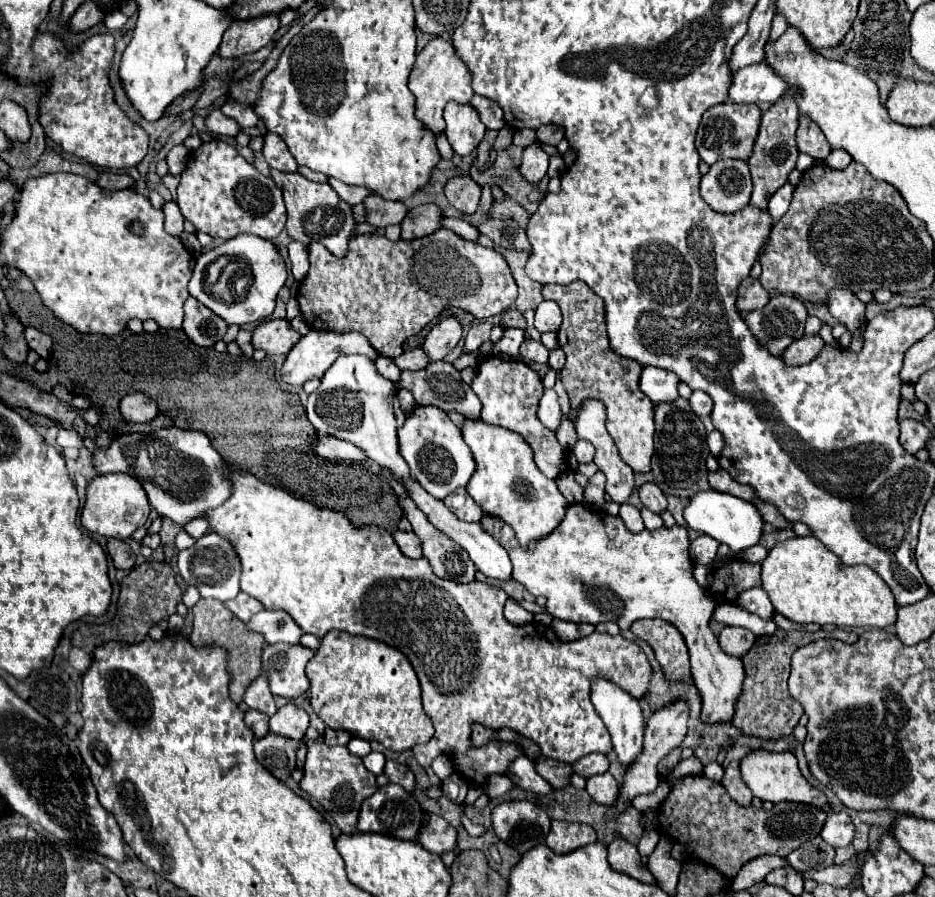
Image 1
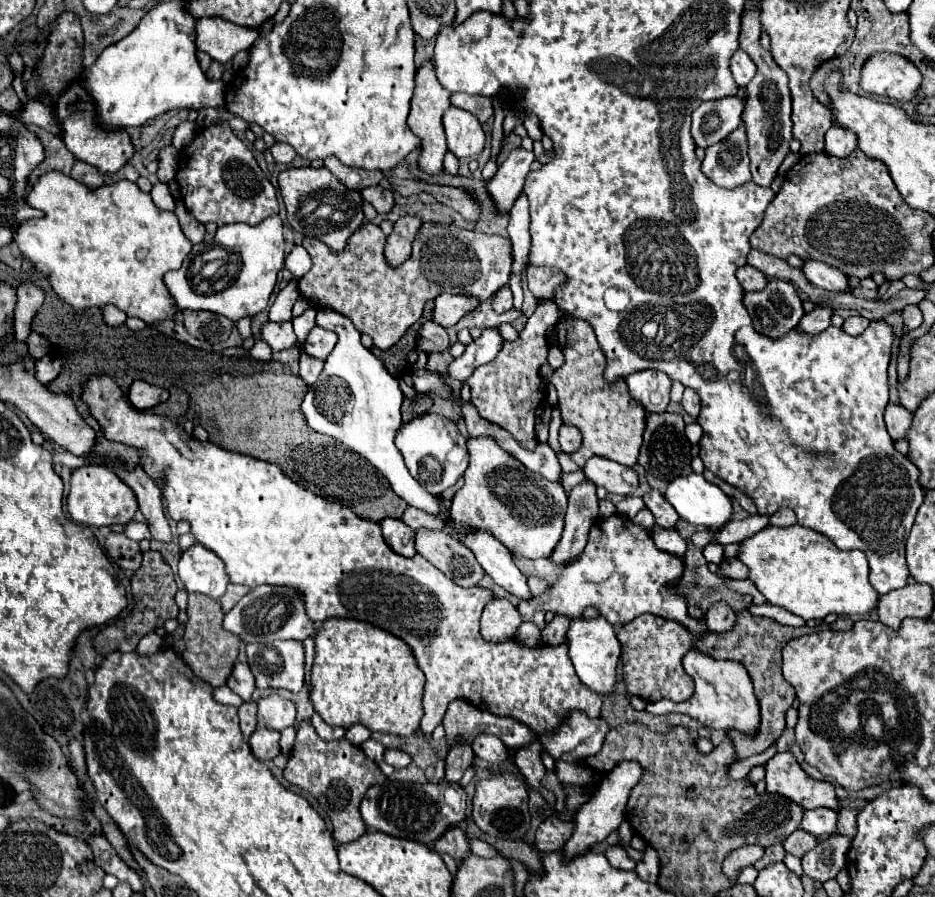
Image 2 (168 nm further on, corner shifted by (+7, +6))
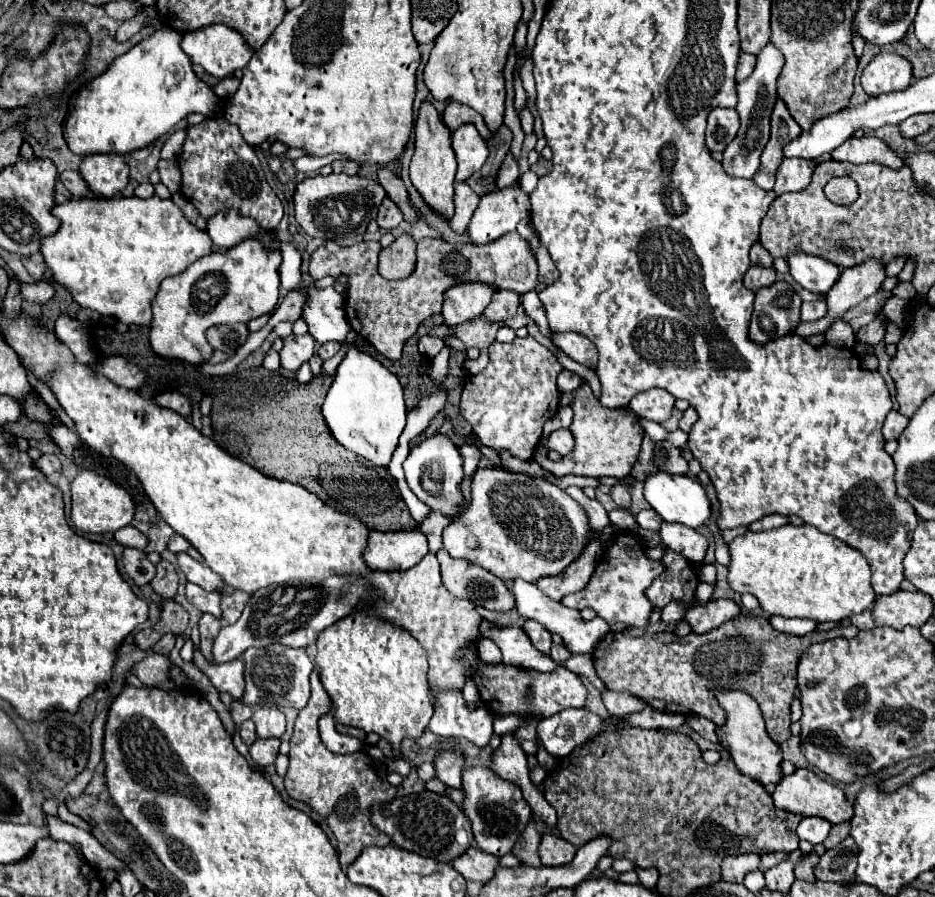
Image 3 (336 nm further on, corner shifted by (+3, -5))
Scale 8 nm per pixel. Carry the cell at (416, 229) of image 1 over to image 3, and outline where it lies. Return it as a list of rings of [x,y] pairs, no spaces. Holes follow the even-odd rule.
[[[410,234],[398,236],[392,246],[380,252],[378,272],[386,280],[404,280],[416,268],[416,240]]]

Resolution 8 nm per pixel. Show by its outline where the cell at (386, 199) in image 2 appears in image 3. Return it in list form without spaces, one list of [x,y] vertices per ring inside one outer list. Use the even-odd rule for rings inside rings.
[[[384,198],[384,202],[378,208],[378,218],[376,218],[378,226],[384,228],[384,230],[392,230],[402,222],[402,218],[404,216],[402,216],[400,208],[390,198]]]

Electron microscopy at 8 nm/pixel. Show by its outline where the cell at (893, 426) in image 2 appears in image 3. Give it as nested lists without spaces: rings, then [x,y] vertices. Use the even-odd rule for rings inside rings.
[[[892,410],[888,416],[886,416],[886,422],[884,422],[884,438],[886,440],[896,440],[900,434],[902,434],[902,430],[908,426],[908,418],[906,416],[902,416],[900,412],[896,412],[896,410]]]

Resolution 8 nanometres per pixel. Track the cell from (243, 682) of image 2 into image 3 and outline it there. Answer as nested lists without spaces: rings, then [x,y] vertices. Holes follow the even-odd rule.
[[[194,647],[193,661],[197,667],[210,678],[210,682],[216,686],[218,692],[228,692],[234,696],[234,700],[240,700],[244,696],[244,662],[232,660],[220,666],[214,666],[202,656],[199,648]]]

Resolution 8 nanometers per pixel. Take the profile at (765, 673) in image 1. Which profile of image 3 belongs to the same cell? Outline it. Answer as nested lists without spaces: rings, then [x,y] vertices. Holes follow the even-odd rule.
[[[740,614],[716,630],[706,634],[692,632],[682,638],[674,632],[656,632],[634,638],[610,632],[594,652],[594,668],[598,678],[614,692],[628,692],[654,710],[698,715],[718,726],[724,723],[725,714],[710,690],[742,688],[764,712],[770,738],[774,742],[784,742],[790,738],[790,704],[796,692],[796,664],[802,652],[814,642],[824,642],[836,636],[852,638],[856,634],[858,628],[848,624],[830,632],[790,636],[774,630],[762,616]],[[696,652],[698,664],[694,664]]]

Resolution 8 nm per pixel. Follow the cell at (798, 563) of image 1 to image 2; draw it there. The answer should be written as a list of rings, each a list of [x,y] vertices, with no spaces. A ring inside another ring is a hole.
[[[768,525],[766,529],[758,531],[756,535],[744,539],[740,543],[738,559],[748,567],[748,579],[756,585],[756,589],[766,597],[768,603],[780,605],[788,609],[794,615],[800,615],[802,619],[824,619],[828,613],[836,615],[864,615],[872,611],[878,603],[878,593],[868,581],[868,561],[866,555],[858,549],[842,551],[838,549],[826,535],[802,527],[802,525],[790,525],[790,527],[776,527]]]

